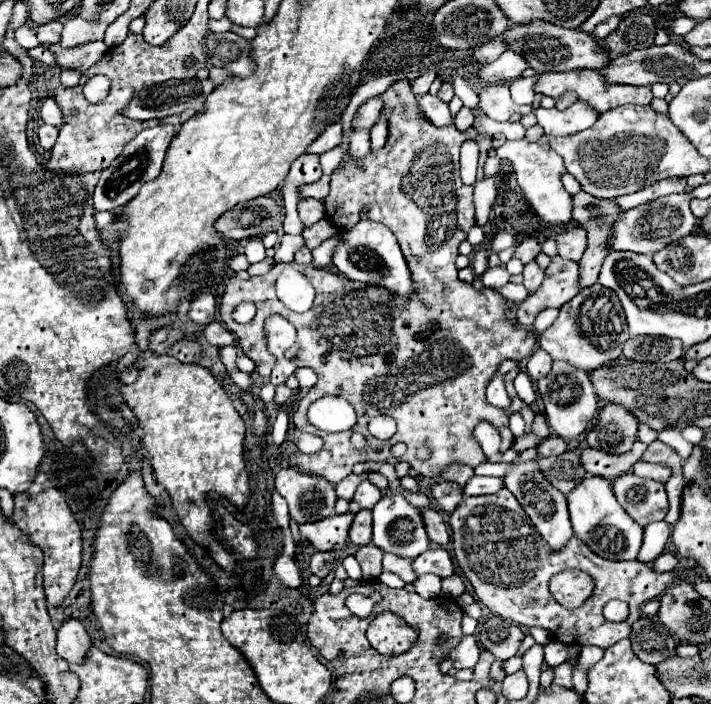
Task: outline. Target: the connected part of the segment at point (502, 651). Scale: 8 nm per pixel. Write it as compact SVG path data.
M490 617L482 625L478 639L482 647L488 649L496 659L506 661L518 653L524 631L512 621L504 621L502 617Z

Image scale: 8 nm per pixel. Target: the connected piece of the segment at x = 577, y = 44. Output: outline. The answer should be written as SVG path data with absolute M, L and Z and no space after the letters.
M530 21L524 25L508 25L508 29L500 35L500 39L512 49L514 53L520 53L528 65L538 71L570 71L570 69L602 69L610 55L594 41L592 35L580 31L580 29L564 29L546 21Z

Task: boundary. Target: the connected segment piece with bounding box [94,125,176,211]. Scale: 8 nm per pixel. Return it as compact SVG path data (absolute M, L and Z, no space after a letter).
M156 125L150 129L144 129L142 133L138 133L126 147L124 151L112 161L112 165L108 169L102 171L100 181L94 189L94 207L98 211L110 211L110 209L120 209L122 205L126 205L132 197L138 195L140 187L152 179L158 177L160 169L162 169L162 161L166 155L166 149L172 141L172 137L176 135L174 125Z

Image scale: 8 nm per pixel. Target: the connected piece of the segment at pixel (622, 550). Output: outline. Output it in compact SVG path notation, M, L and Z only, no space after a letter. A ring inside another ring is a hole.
M586 477L570 495L568 495L568 507L570 507L570 519L576 537L586 541L592 551L604 559L612 561L632 561L636 559L644 527L632 521L632 517L620 507L612 493L612 485L604 477Z

